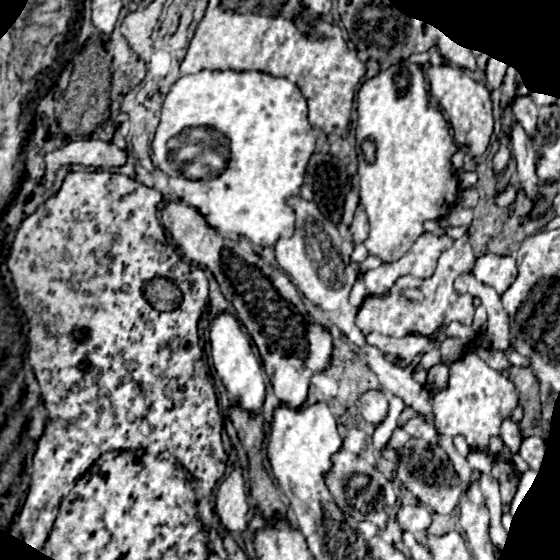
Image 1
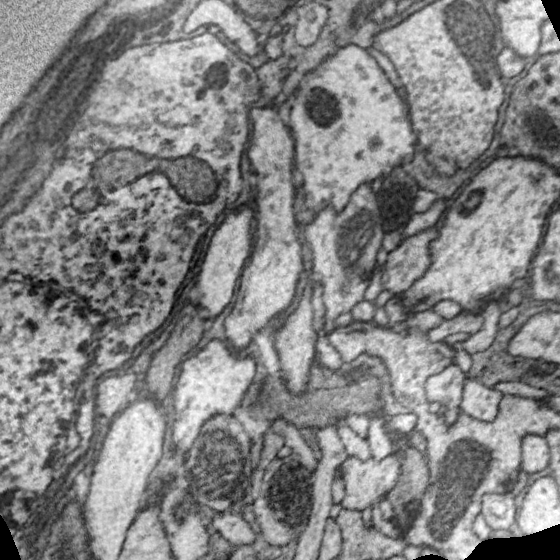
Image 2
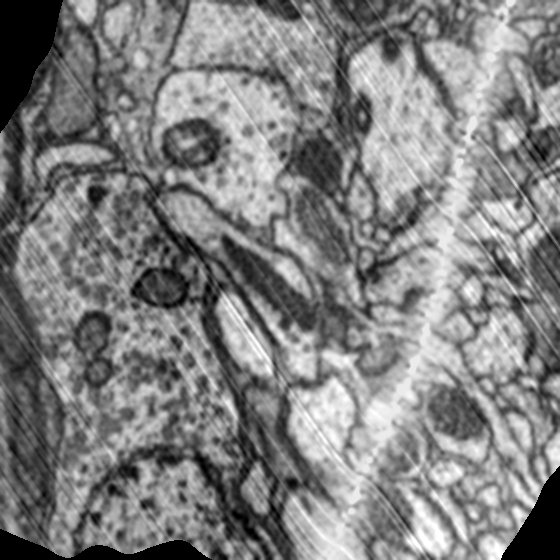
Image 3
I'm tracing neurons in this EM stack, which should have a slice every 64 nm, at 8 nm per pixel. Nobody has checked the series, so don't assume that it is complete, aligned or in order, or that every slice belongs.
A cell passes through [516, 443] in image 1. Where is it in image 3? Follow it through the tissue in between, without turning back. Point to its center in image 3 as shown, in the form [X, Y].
[537, 368]

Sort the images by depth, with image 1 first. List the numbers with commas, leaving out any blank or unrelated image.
1, 3, 2

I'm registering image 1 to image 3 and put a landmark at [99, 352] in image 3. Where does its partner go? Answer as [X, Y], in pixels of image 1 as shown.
[85, 350]

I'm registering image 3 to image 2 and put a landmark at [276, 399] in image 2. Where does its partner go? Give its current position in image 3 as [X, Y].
[371, 380]

